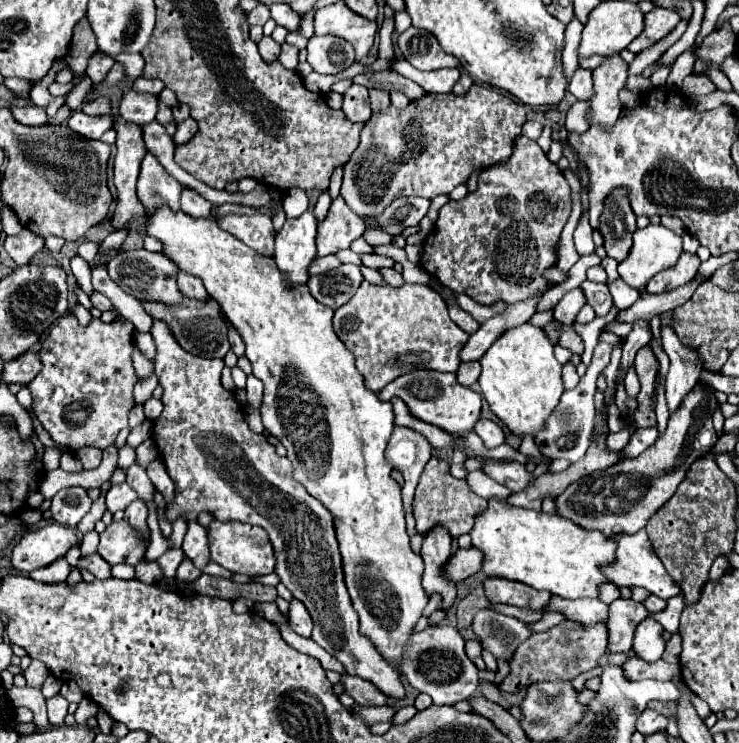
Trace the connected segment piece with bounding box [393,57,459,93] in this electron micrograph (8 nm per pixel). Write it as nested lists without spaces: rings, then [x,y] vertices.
[[[397,57],[393,69],[403,77],[409,77],[417,85],[421,85],[427,93],[451,93],[455,83],[459,81],[459,69],[439,69],[439,71],[417,71],[403,57]]]

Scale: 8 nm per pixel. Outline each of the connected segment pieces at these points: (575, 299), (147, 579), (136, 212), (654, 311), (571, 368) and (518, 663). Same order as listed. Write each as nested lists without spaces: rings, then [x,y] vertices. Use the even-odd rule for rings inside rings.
[[[573,289],[569,291],[557,305],[555,305],[555,319],[559,319],[561,323],[571,325],[575,321],[575,315],[579,313],[579,309],[585,305],[585,295],[583,291]]]
[[[141,561],[135,566],[135,578],[147,584],[156,583],[163,577],[161,569],[157,563],[147,563]]]
[[[115,115],[115,125],[117,129],[117,155],[115,155],[115,187],[117,187],[117,205],[115,205],[115,213],[111,217],[111,225],[115,229],[123,229],[125,225],[129,225],[133,219],[143,217],[145,215],[145,207],[141,207],[141,201],[137,199],[137,177],[139,177],[139,167],[141,167],[141,159],[147,153],[145,143],[143,143],[143,135],[141,135],[141,127],[135,123],[127,123],[125,119],[121,119],[119,115]]]
[[[691,281],[683,287],[677,287],[667,293],[659,293],[659,295],[651,295],[645,291],[637,299],[637,303],[633,303],[633,307],[627,307],[625,311],[617,311],[615,321],[619,321],[619,323],[633,323],[637,319],[649,321],[653,315],[659,315],[659,313],[665,313],[665,311],[671,311],[671,309],[683,305],[693,295],[697,285],[699,285],[697,281]]]
[[[573,363],[563,365],[563,385],[565,385],[565,389],[575,389],[579,385],[577,367]]]
[[[561,621],[551,627],[547,633],[533,633],[527,643],[513,653],[511,673],[499,683],[501,691],[517,691],[521,687],[529,687],[537,681],[557,681],[557,679],[575,679],[583,671],[591,671],[597,667],[599,655],[607,649],[607,625],[597,623],[593,627],[585,627],[573,621]]]

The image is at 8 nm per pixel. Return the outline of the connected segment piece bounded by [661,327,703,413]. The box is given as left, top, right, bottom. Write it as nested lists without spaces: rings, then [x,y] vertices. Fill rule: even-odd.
[[[661,327],[661,343],[671,359],[665,397],[667,397],[669,413],[673,413],[677,411],[677,407],[681,407],[685,395],[689,395],[689,391],[693,391],[693,387],[699,383],[703,361],[697,359],[693,349],[685,347],[679,339],[675,339],[675,331],[671,327]]]

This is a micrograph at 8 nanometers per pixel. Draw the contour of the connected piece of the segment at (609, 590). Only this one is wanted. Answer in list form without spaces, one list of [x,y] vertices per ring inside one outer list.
[[[601,583],[601,591],[599,591],[599,599],[603,603],[613,603],[619,597],[619,589],[613,583]]]

